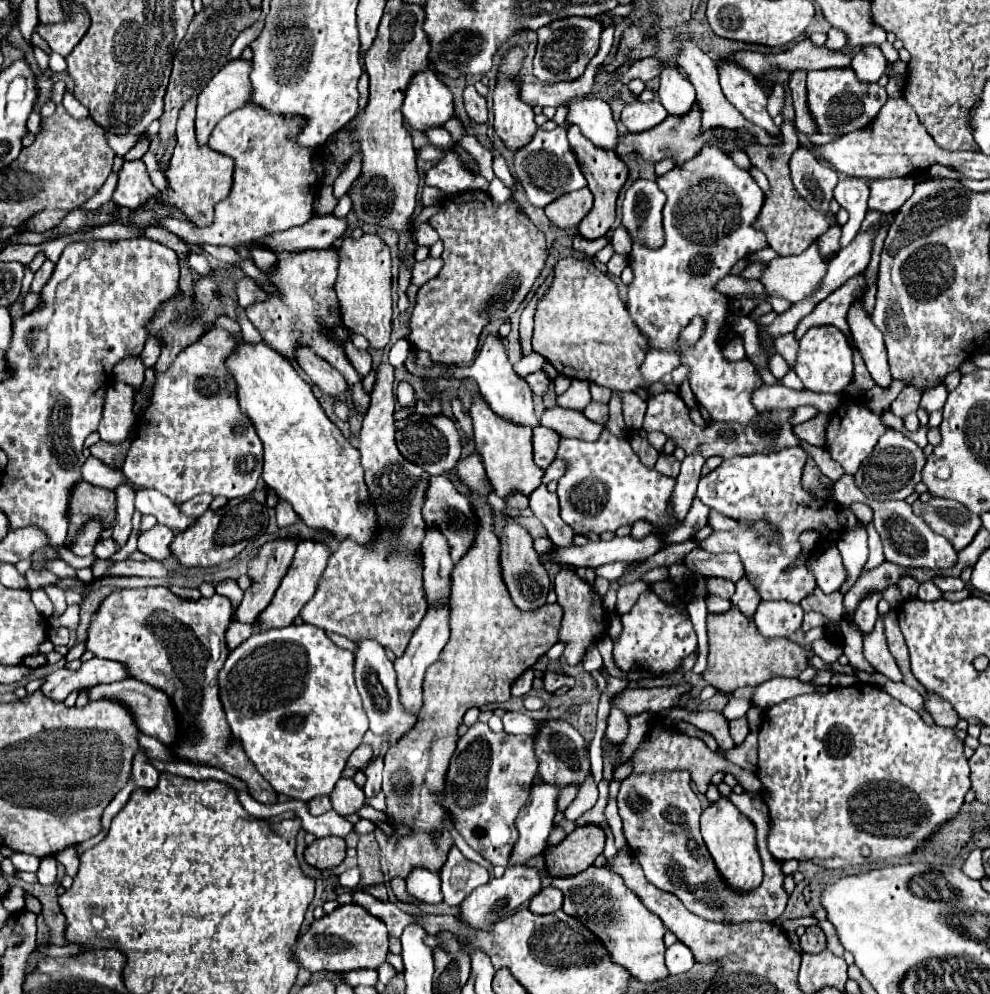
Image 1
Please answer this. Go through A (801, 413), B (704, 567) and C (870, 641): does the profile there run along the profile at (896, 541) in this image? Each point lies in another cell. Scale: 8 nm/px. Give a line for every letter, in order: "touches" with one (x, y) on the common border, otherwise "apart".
A: apart
B: apart
C: apart

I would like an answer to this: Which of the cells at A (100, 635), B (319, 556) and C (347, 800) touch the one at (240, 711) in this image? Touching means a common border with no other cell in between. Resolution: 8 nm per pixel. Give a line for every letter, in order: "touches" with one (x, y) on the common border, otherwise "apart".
A: touches (233, 733)
B: touches (273, 627)
C: touches (333, 787)

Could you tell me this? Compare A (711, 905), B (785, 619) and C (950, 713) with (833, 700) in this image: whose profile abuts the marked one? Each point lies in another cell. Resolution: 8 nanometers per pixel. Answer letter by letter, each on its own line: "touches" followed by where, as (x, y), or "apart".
A: touches (768, 829)
B: apart
C: touches (943, 725)

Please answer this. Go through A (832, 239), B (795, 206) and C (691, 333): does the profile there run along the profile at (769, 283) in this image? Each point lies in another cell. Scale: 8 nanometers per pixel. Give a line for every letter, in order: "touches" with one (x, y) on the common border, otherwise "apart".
A: touches (820, 254)
B: touches (800, 252)
C: apart

